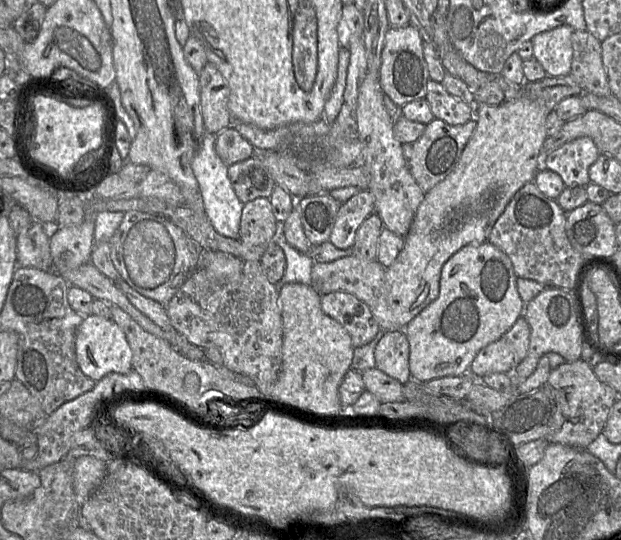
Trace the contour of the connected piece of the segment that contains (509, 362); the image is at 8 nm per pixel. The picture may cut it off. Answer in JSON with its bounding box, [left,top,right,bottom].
[469,337,517,379]

